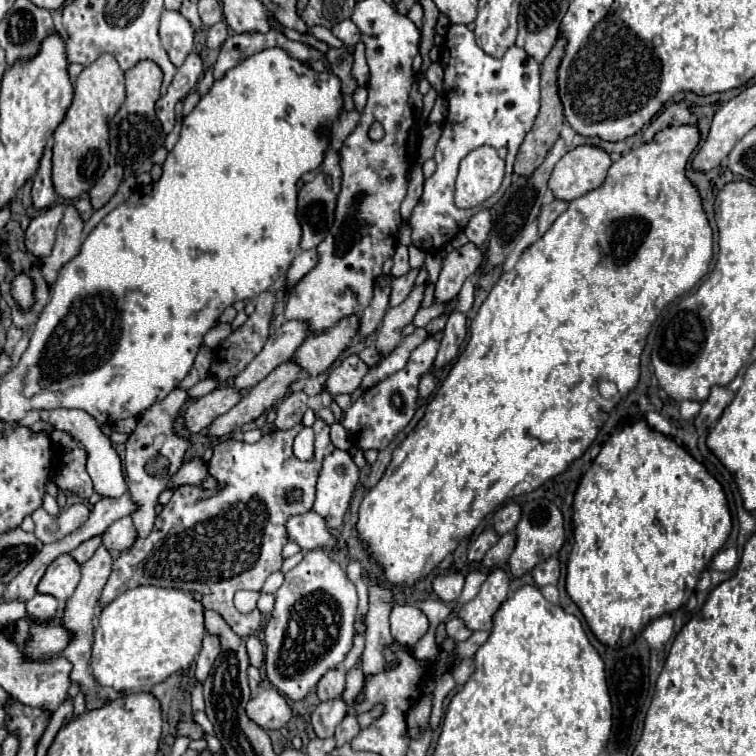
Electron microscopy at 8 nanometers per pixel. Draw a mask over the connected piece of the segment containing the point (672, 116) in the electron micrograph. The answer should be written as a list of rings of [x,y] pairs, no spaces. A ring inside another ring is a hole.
[[[684,101],[680,103],[672,103],[670,107],[666,107],[660,117],[656,117],[642,133],[642,143],[650,143],[654,139],[654,135],[666,127],[672,127],[672,125],[692,125],[696,123],[696,117],[690,113],[688,105]]]

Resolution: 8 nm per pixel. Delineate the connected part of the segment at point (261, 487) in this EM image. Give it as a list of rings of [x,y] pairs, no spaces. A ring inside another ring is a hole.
[[[318,419],[318,425],[314,425],[316,431],[316,451],[312,461],[298,461],[292,453],[292,441],[298,435],[300,425],[290,431],[274,431],[270,435],[262,435],[262,439],[254,445],[248,445],[240,439],[226,439],[220,441],[214,447],[214,455],[208,463],[208,473],[216,477],[218,487],[204,491],[204,489],[192,489],[184,487],[174,491],[170,503],[162,509],[162,513],[156,517],[154,529],[146,539],[136,539],[134,547],[130,551],[118,553],[112,565],[112,575],[102,591],[100,605],[108,605],[108,601],[116,599],[120,593],[138,587],[138,585],[156,585],[156,587],[170,587],[178,591],[188,593],[200,593],[204,597],[204,605],[214,611],[218,611],[224,621],[234,629],[234,633],[240,633],[240,637],[254,635],[262,625],[260,611],[240,613],[234,607],[234,593],[238,589],[250,589],[260,591],[266,577],[274,571],[280,571],[282,567],[282,547],[288,541],[284,521],[288,521],[290,515],[306,513],[312,509],[314,493],[316,493],[316,479],[320,473],[322,459],[334,451],[334,445],[330,443],[330,427]],[[290,489],[300,489],[302,497],[300,503],[288,503],[286,495]]]

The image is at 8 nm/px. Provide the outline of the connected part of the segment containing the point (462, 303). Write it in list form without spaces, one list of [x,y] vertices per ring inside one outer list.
[[[468,277],[460,295],[458,295],[458,305],[456,309],[460,309],[462,313],[466,313],[470,307],[472,307],[472,301],[474,301],[474,279]]]

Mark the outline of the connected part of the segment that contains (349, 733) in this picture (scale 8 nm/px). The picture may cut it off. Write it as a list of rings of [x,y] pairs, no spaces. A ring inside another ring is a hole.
[[[346,715],[344,721],[338,725],[336,729],[336,741],[338,741],[338,747],[342,747],[344,743],[350,743],[356,735],[360,733],[360,727],[358,727],[358,721],[354,715]]]

